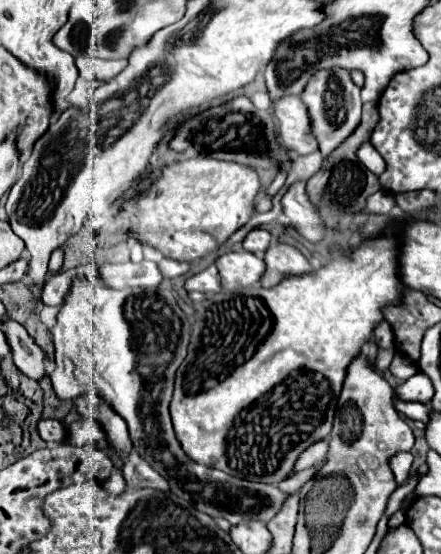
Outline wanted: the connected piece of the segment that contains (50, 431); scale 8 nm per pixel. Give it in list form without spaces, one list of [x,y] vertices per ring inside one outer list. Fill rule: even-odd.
[[[39,420],[37,432],[45,442],[63,442],[65,440],[65,426],[59,420]]]

